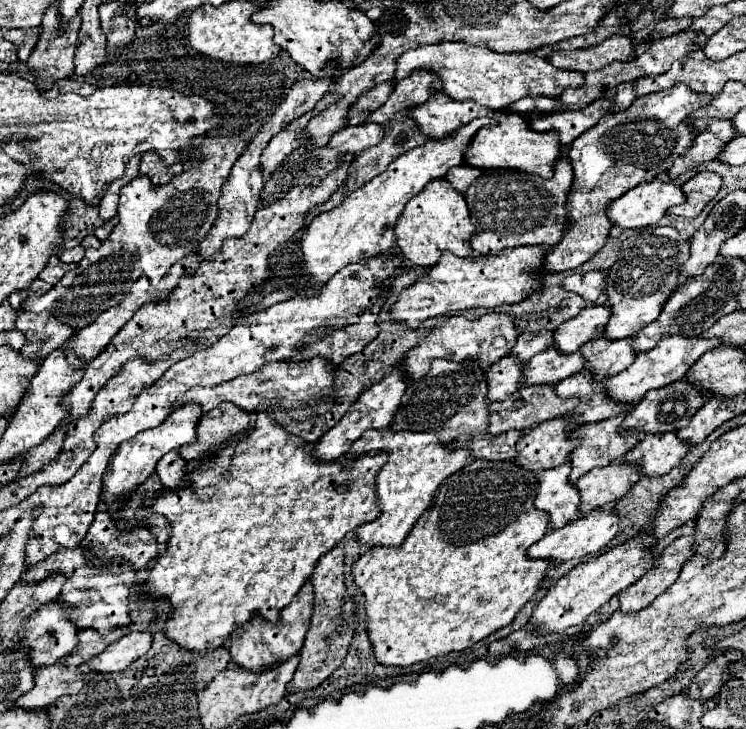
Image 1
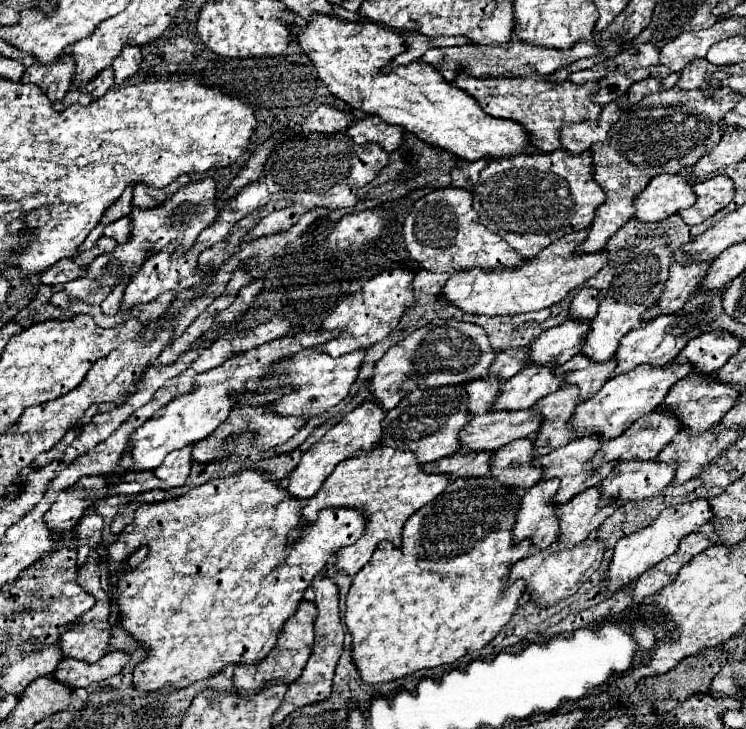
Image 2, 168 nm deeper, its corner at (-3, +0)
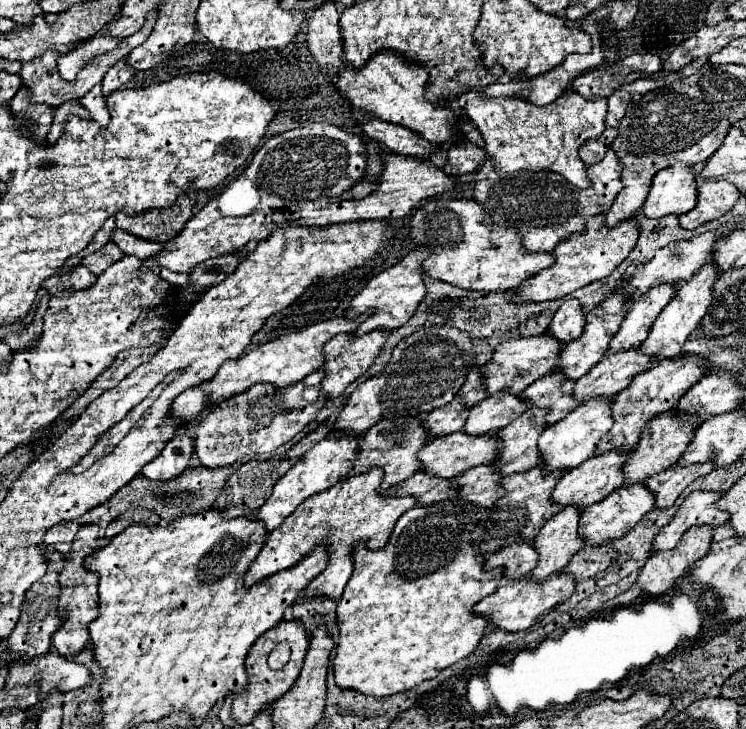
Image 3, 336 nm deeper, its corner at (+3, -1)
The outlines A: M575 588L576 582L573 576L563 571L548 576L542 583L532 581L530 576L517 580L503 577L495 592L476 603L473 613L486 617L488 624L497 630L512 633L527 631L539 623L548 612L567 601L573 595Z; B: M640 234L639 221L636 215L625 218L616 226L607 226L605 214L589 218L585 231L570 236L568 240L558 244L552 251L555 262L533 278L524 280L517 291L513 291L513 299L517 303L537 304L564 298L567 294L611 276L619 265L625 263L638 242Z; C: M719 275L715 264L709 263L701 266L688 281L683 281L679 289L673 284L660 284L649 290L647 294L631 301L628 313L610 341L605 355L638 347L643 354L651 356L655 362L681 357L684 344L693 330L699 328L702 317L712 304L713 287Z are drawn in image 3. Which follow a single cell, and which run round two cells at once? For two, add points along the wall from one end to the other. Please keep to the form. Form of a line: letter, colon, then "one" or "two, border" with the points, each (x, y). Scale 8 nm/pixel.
A: one
B: one
C: two, border (677, 289), (671, 300), (659, 312), (647, 331), (647, 335), (638, 346)

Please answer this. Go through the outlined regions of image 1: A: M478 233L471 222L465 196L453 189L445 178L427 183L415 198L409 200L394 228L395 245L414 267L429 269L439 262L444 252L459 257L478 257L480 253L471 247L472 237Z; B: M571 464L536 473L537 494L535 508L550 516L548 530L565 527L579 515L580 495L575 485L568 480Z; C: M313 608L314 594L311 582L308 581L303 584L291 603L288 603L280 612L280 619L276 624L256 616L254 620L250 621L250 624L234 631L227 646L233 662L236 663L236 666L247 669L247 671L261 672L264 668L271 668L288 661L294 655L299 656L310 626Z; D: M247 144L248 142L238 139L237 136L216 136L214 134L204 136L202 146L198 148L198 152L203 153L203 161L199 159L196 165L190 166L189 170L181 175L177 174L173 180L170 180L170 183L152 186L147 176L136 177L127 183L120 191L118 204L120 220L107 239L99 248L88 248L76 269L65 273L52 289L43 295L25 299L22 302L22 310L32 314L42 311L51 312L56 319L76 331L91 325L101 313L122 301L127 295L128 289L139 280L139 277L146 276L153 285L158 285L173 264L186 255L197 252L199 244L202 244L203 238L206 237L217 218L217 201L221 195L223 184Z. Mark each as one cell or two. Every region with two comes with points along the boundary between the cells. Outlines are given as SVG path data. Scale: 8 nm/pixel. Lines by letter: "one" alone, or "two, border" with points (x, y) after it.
A: one
B: one
C: one
D: one

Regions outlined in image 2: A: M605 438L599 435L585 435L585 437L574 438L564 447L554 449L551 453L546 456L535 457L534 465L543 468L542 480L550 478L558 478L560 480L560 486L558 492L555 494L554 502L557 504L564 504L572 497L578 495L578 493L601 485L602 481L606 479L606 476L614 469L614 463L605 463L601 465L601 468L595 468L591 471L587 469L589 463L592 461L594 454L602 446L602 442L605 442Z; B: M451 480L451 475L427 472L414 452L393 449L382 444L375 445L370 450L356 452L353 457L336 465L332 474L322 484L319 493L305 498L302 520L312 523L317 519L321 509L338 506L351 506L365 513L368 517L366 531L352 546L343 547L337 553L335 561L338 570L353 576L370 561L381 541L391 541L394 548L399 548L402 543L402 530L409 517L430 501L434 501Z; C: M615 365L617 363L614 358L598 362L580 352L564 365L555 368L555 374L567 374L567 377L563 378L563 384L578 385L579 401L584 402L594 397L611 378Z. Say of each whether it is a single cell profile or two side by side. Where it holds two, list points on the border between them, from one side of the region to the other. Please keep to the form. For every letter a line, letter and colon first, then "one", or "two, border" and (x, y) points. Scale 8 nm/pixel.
A: one
B: one
C: one

